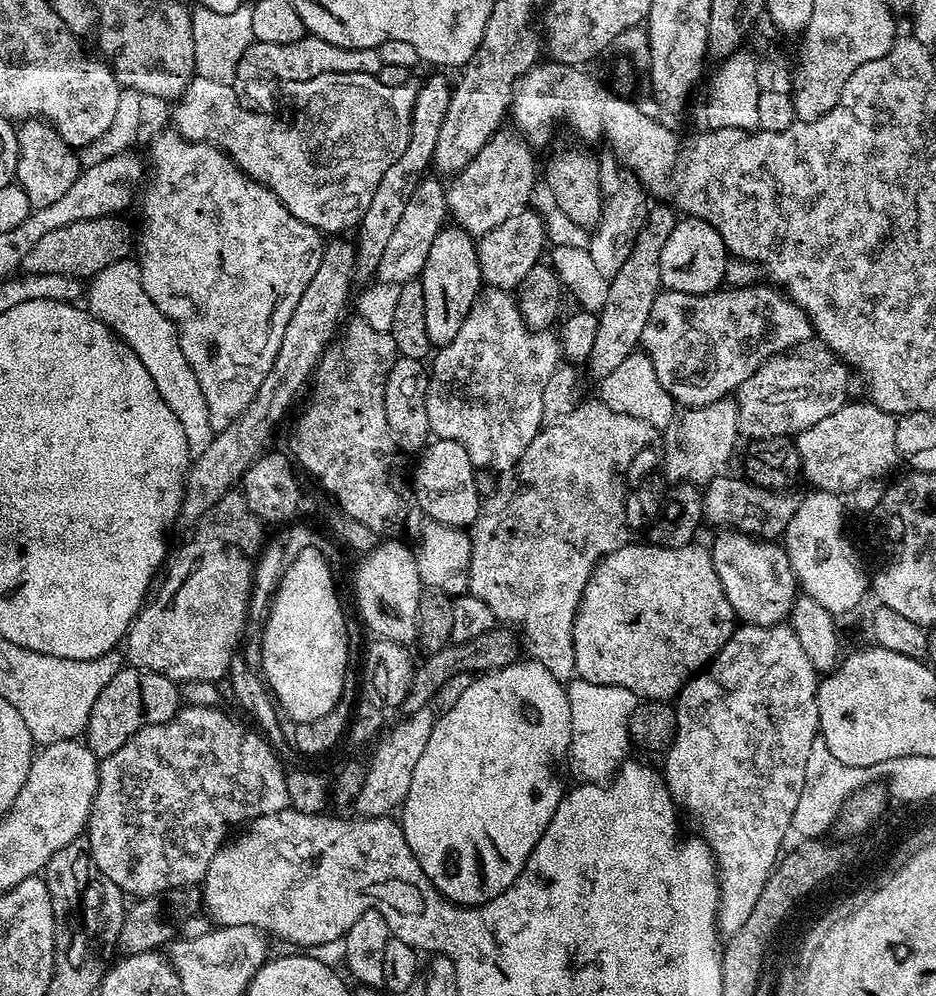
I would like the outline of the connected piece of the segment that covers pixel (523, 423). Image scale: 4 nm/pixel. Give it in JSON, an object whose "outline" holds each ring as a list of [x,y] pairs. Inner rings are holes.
{"outline":[[[489,287],[487,291],[488,300],[482,305],[484,316],[478,317],[479,315],[477,315],[475,317],[476,324],[475,320],[464,324],[462,330],[458,330],[458,334],[454,334],[452,339],[453,345],[460,344],[460,360],[434,361],[435,359],[433,359],[431,361],[426,412],[432,427],[431,435],[442,440],[457,440],[462,446],[466,446],[466,454],[470,454],[472,463],[477,469],[500,468],[499,470],[507,470],[516,465],[518,458],[522,458],[522,454],[526,454],[526,446],[530,446],[530,442],[534,442],[534,438],[540,433],[541,427],[545,423],[542,394],[546,391],[546,381],[550,379],[550,374],[554,374],[554,370],[559,368],[562,363],[561,337],[552,330],[533,330],[525,322],[517,297],[511,291],[494,287]]]}

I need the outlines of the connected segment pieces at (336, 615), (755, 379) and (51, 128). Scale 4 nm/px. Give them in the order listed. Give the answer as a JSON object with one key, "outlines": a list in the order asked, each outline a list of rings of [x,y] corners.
{"outlines":[[[[319,547],[302,549],[275,585],[276,597],[260,640],[263,679],[278,705],[295,724],[314,722],[334,710],[348,676],[348,624],[336,593],[336,580]]],[[[809,338],[803,344],[778,356],[771,356],[763,366],[734,393],[736,409],[738,410],[738,426],[740,436],[749,441],[778,440],[781,438],[796,438],[800,432],[822,421],[827,415],[834,414],[845,404],[849,403],[848,396],[849,369],[845,367],[839,356],[825,346],[819,338]]],[[[39,117],[23,119],[17,127],[16,136],[19,142],[16,180],[27,192],[29,207],[41,208],[64,198],[82,171],[75,149],[61,138],[55,125]]]]}

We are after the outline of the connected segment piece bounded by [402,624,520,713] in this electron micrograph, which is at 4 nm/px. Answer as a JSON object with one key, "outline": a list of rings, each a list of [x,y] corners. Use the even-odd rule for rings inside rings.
{"outline":[[[497,624],[485,633],[478,634],[477,638],[462,643],[450,642],[442,650],[429,653],[424,658],[426,660],[421,665],[419,663],[413,671],[411,688],[404,699],[403,709],[409,713],[427,707],[444,682],[458,671],[483,674],[493,668],[505,668],[506,665],[515,663],[520,656],[518,646],[520,647],[519,635],[509,625]]]}

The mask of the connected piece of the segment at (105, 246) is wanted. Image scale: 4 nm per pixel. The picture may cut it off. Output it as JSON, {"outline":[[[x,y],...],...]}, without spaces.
{"outline":[[[114,214],[97,216],[90,220],[75,220],[58,230],[50,230],[43,238],[38,238],[34,250],[26,254],[22,268],[29,272],[66,272],[88,276],[100,272],[108,264],[125,259],[134,248],[134,232],[128,229],[124,220]]]}

